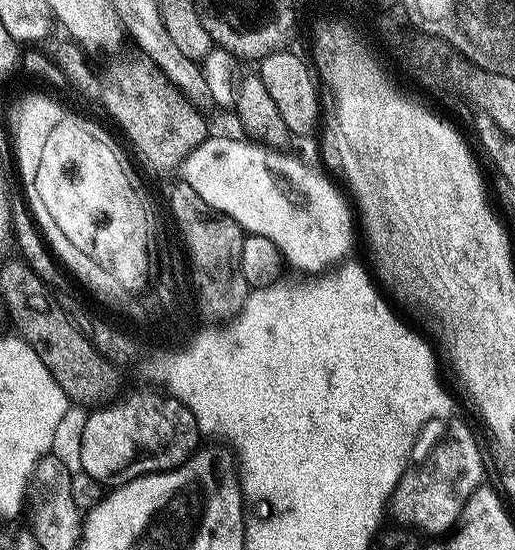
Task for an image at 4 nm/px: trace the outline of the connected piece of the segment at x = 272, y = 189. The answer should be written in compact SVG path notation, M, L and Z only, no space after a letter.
M215 134L208 135L203 144L197 145L197 147L184 159L181 163L181 172L184 172L185 183L189 186L193 186L193 190L197 190L197 194L201 194L201 198L210 206L215 209L216 212L221 212L225 216L231 216L238 222L240 229L244 233L253 236L264 236L269 238L278 245L280 252L284 256L286 261L291 260L335 260L331 262L339 262L351 252L351 247L357 244L357 224L353 219L353 208L349 203L348 197L341 191L338 183L332 182L330 184L328 177L324 175L322 171L318 172L315 168L310 168L307 164L302 164L299 160L294 160L291 156L285 156L285 152L281 150L268 150L260 143L252 142L247 138L240 138L241 140L230 140L227 136L215 136Z

